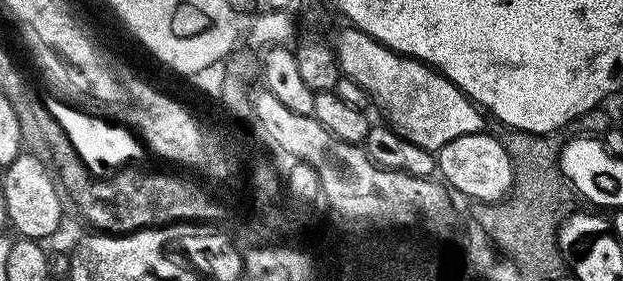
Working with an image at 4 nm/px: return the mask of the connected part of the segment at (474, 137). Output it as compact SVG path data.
M489 132L461 135L439 148L436 167L440 177L459 193L478 203L500 203L506 199L514 184L514 172L508 152L496 135Z

